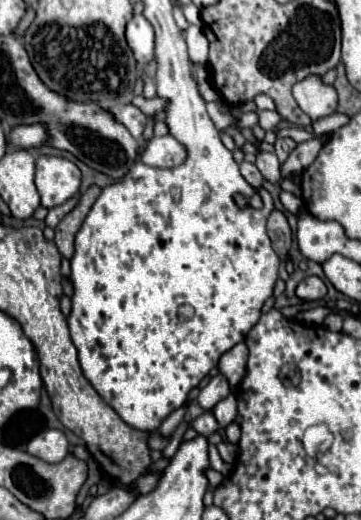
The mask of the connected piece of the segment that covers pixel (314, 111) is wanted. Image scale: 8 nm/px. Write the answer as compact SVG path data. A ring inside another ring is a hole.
M304 77L298 85L292 87L292 95L298 101L300 109L310 115L310 119L320 119L332 115L336 111L338 93L332 85L326 85L320 77Z

